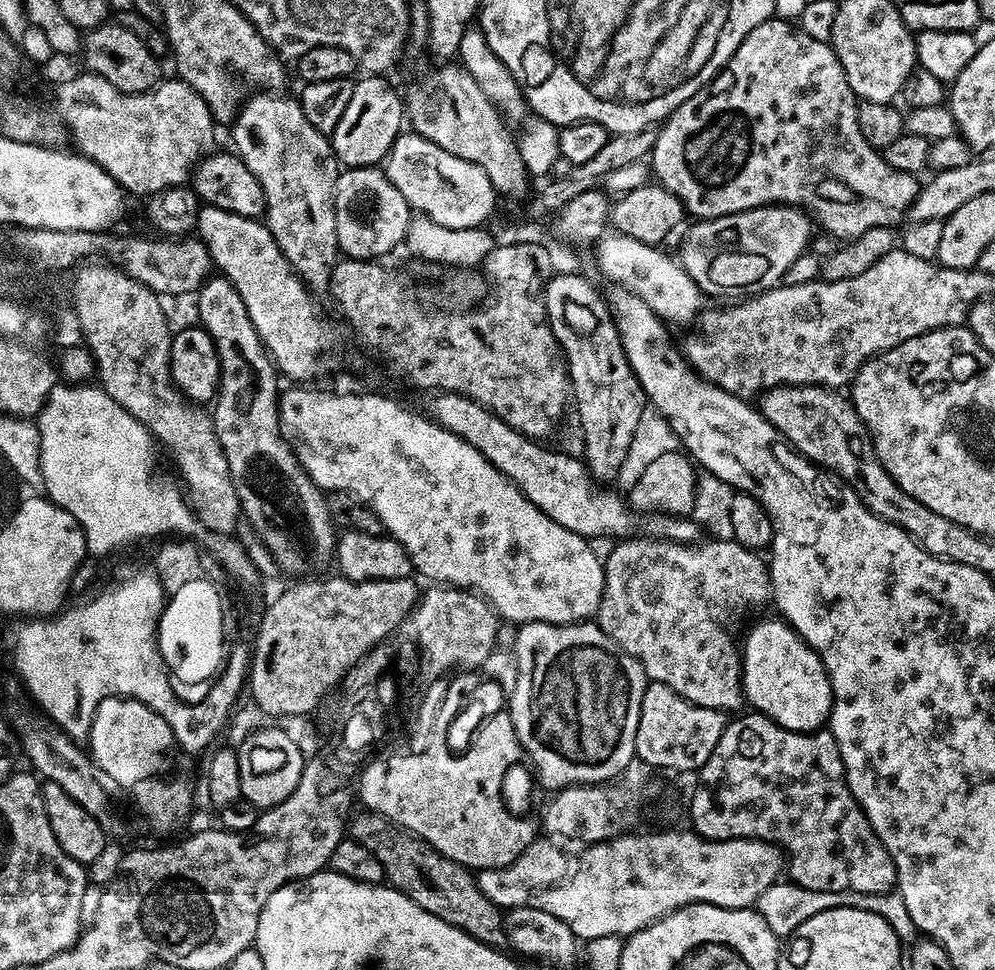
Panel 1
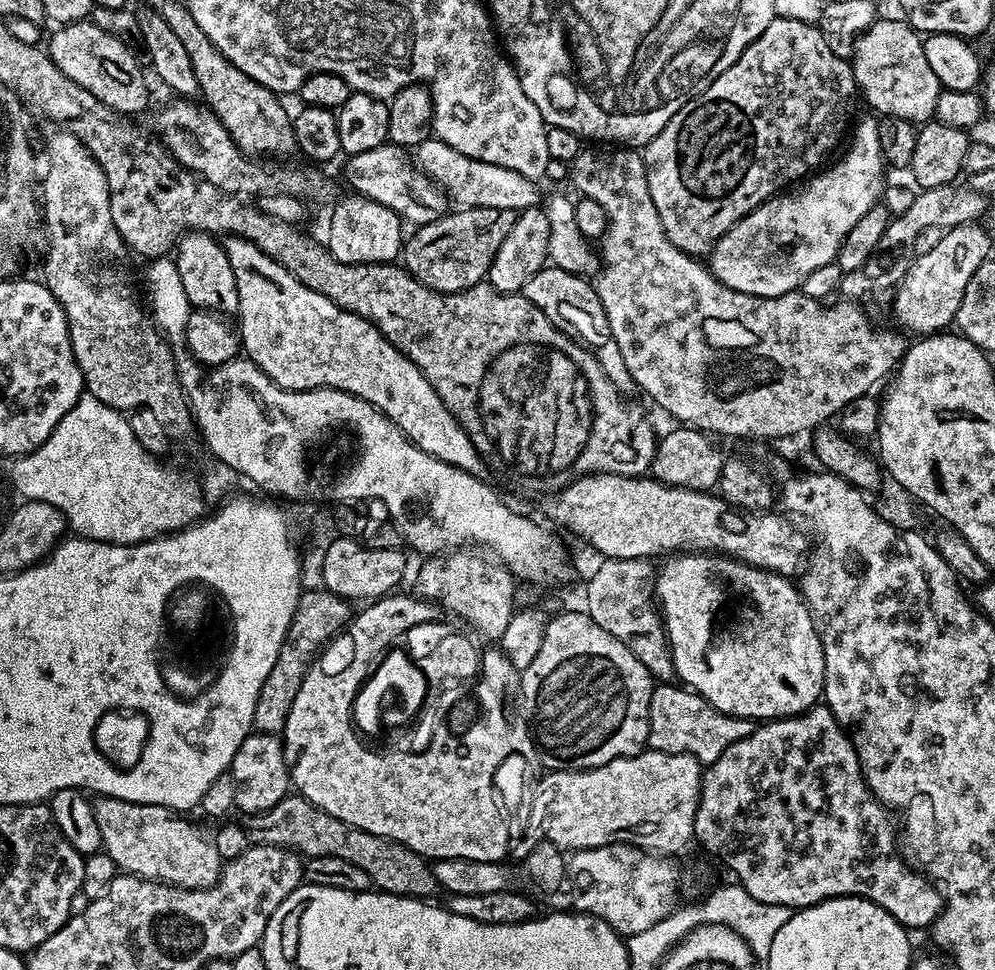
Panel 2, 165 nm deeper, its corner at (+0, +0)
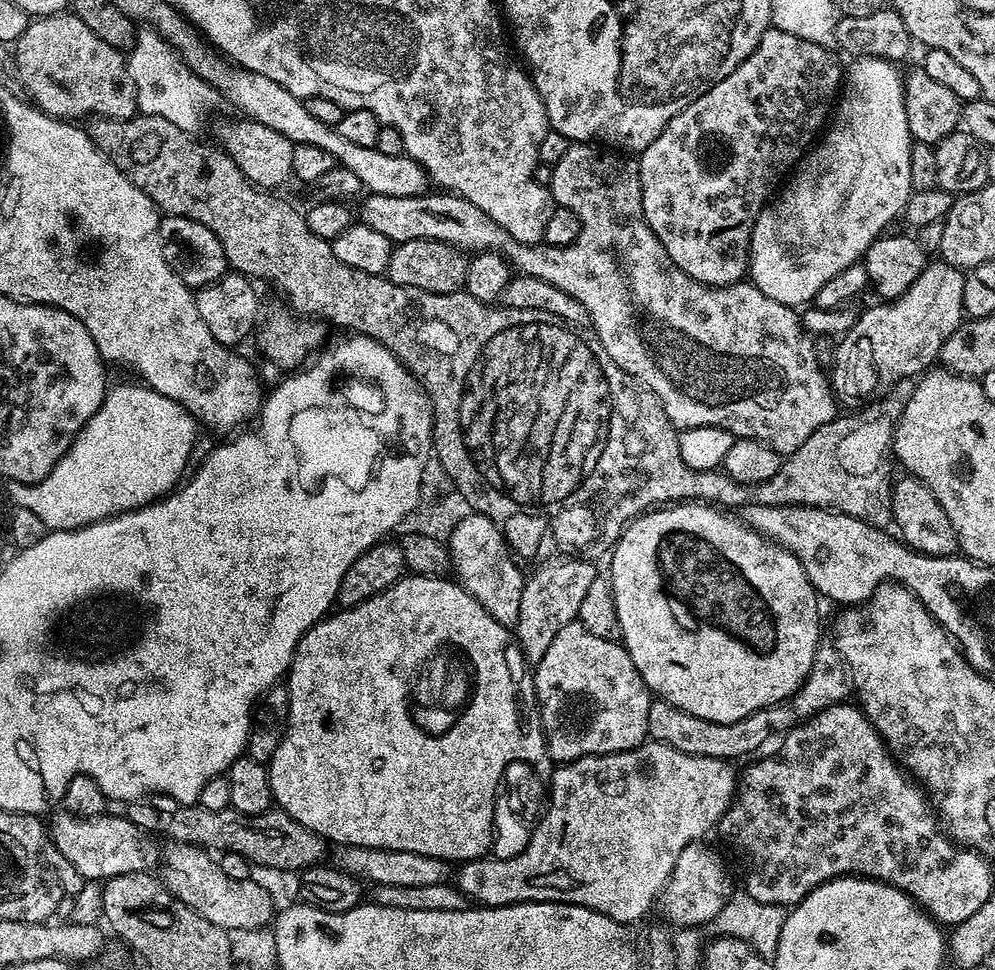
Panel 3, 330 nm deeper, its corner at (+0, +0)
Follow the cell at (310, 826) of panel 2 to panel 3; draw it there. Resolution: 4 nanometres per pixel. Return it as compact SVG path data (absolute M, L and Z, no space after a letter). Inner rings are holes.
M141 798L129 803L126 809L128 821L145 834L161 832L169 841L177 844L194 844L197 848L213 853L233 852L242 854L254 866L277 868L280 872L299 873L301 870L319 865L325 858L327 843L323 837L294 822L280 809L273 809L257 816L235 812L230 806L226 810L206 810L199 803L159 808Z

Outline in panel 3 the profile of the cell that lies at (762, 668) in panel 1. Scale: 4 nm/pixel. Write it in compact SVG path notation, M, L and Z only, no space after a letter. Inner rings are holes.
M676 502L671 506L660 506L655 510L649 510L636 517L625 527L624 531L620 533L620 538L616 542L615 548L610 553L610 561L612 560L612 576L610 575L610 583L612 585L612 593L614 594L614 606L618 614L618 626L620 627L620 636L624 649L630 654L630 658L634 662L634 666L638 670L640 677L644 679L644 684L648 687L649 693L655 694L659 699L670 702L674 706L678 706L678 710L686 710L686 714L694 714L698 718L706 718L710 722L738 722L742 718L746 718L750 714L754 714L763 708L770 708L773 704L783 704L788 697L793 696L796 691L802 686L802 682L810 674L812 664L816 660L816 649L821 647L822 640L820 640L820 608L816 605L818 601L818 593L812 587L812 583L806 578L806 570L802 570L802 566L798 562L798 558L794 558L792 552L786 551L781 544L775 544L772 540L760 536L749 528L744 523L743 519L734 517L727 511L721 510L719 507L713 506L708 502Z

